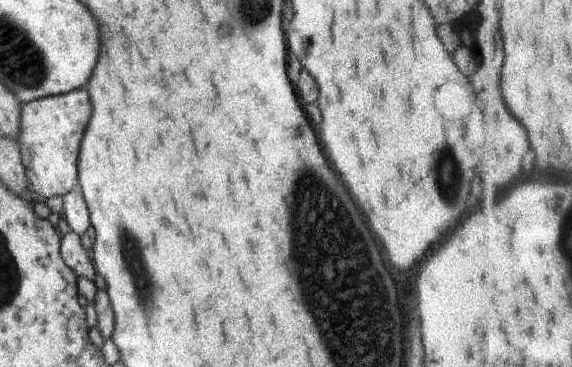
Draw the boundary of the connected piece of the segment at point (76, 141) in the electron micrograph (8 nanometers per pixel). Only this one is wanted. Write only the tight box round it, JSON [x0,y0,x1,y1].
[19,91,92,199]

